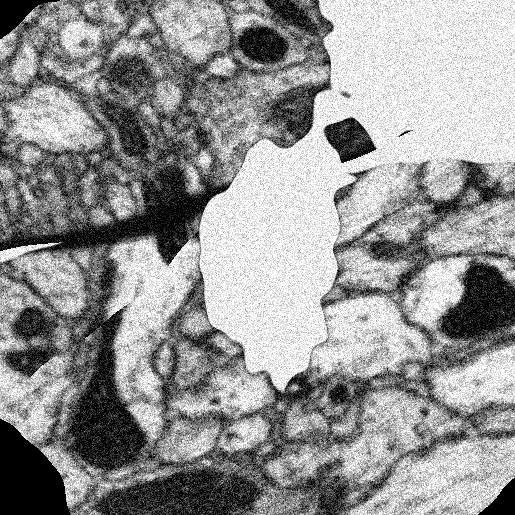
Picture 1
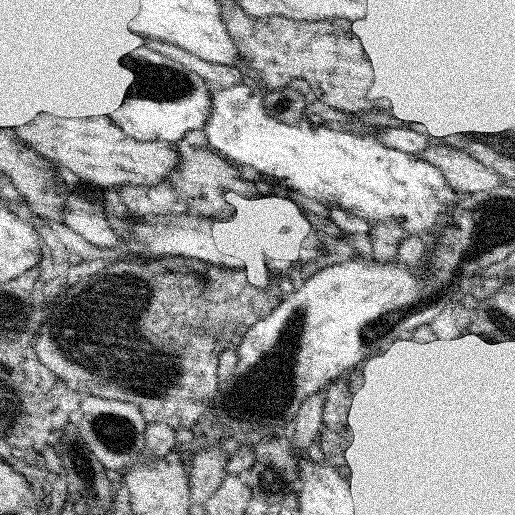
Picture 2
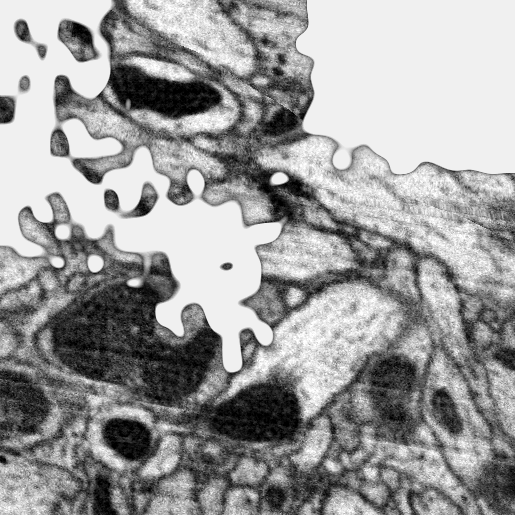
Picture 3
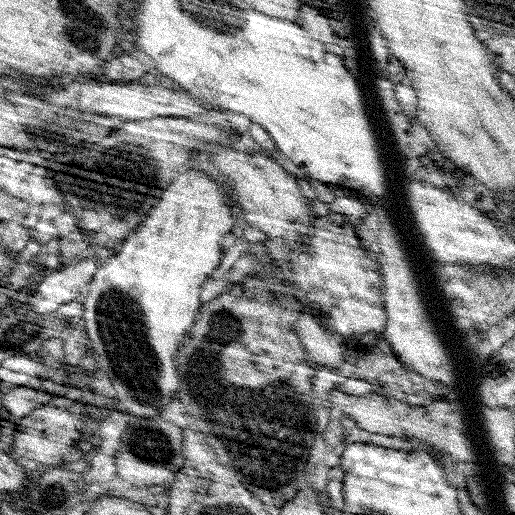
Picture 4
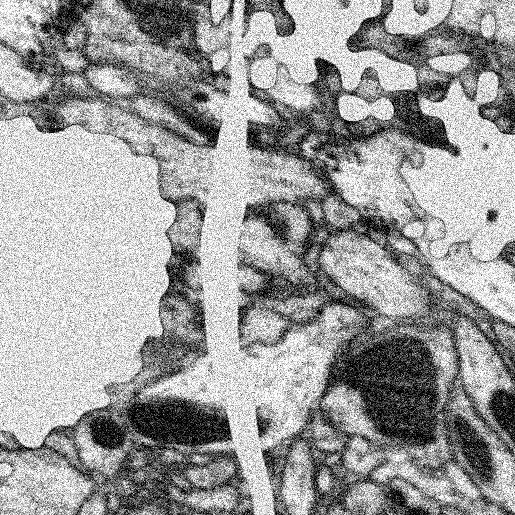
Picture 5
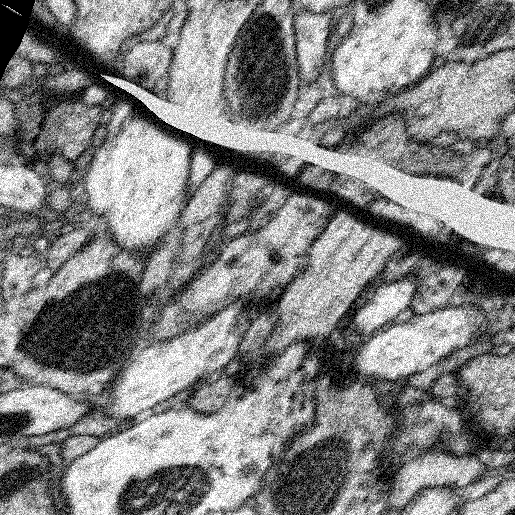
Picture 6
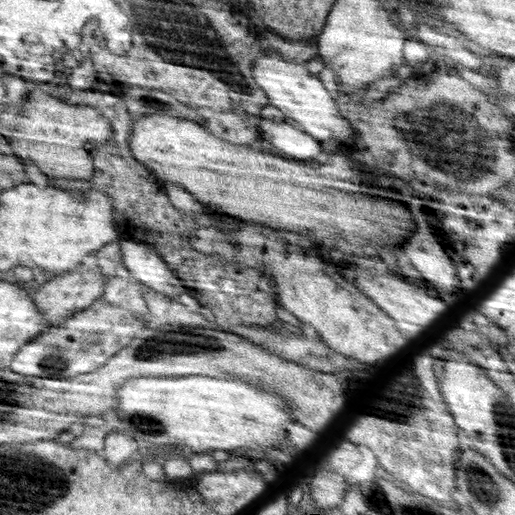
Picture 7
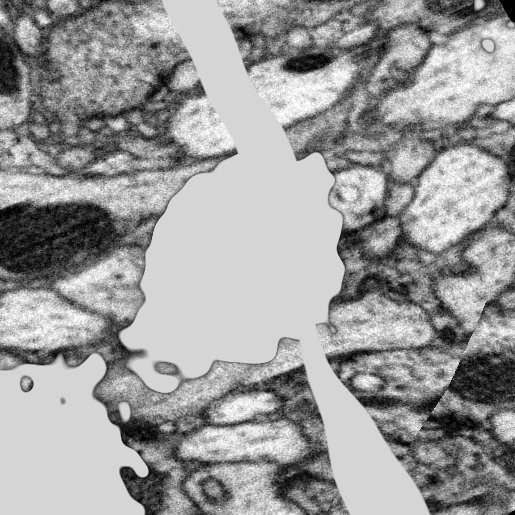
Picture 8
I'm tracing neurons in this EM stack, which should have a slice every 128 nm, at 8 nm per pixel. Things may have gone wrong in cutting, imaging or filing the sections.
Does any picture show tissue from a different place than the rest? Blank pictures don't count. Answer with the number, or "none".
none

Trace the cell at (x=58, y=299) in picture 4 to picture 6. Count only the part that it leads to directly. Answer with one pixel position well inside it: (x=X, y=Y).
(x=13, y=187)

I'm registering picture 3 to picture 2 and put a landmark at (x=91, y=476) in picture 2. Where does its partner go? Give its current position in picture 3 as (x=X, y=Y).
(x=103, y=482)

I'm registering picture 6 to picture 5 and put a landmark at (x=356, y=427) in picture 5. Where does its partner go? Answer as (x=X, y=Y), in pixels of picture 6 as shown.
(x=60, y=283)

